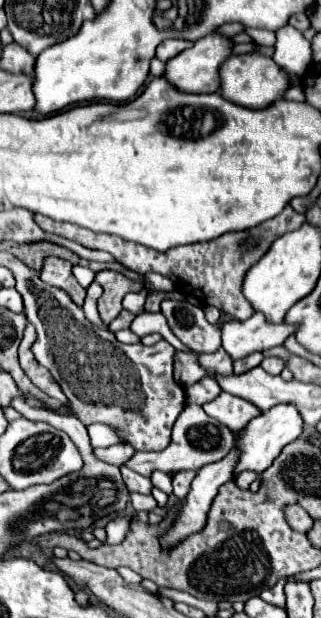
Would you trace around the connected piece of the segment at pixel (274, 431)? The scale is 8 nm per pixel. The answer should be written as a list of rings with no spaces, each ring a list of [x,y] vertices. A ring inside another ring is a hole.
[[[276,404],[270,410],[262,412],[260,416],[256,416],[252,422],[248,422],[248,426],[242,430],[240,438],[236,440],[240,446],[240,462],[236,466],[236,474],[242,470],[254,470],[254,472],[264,472],[272,460],[280,454],[280,450],[296,440],[304,430],[304,420],[298,412],[298,408],[294,404]]]

